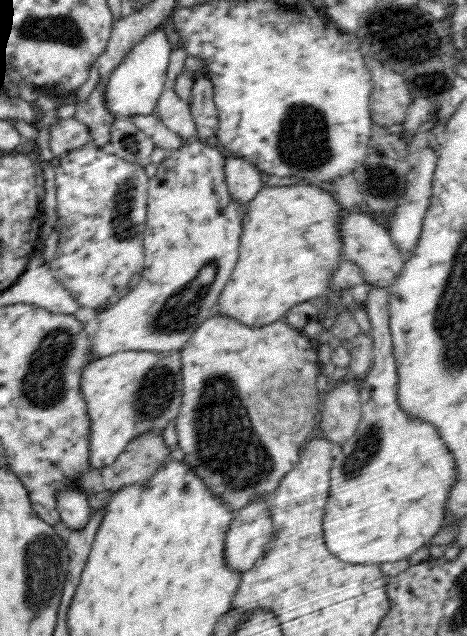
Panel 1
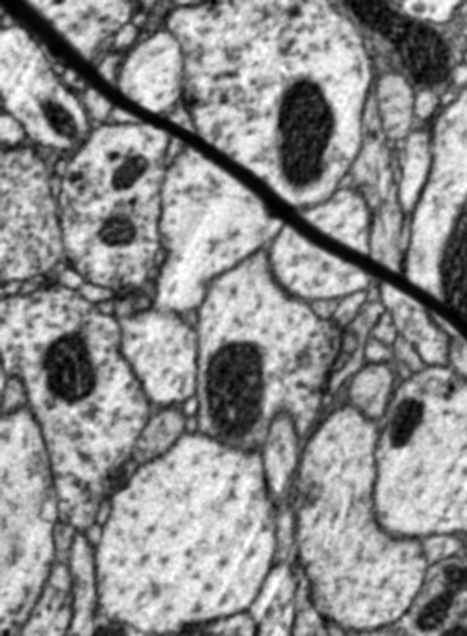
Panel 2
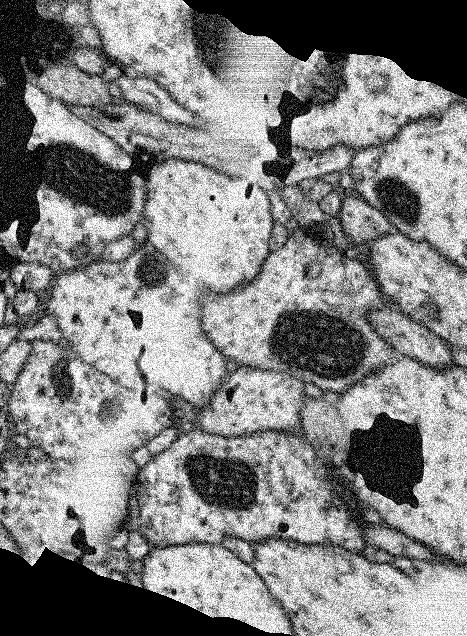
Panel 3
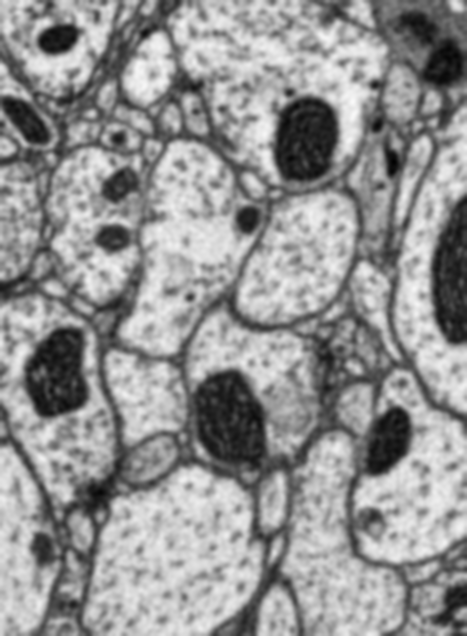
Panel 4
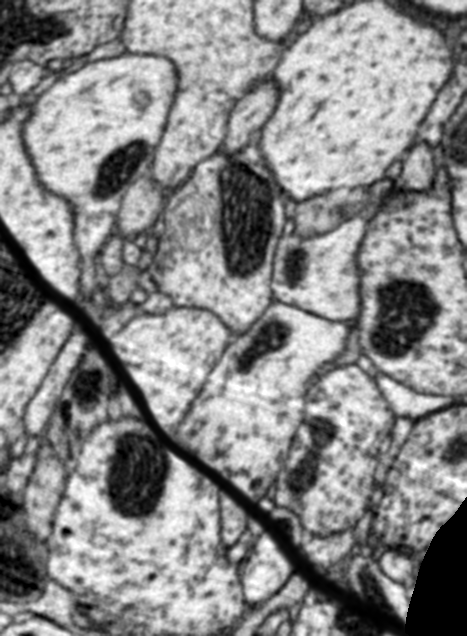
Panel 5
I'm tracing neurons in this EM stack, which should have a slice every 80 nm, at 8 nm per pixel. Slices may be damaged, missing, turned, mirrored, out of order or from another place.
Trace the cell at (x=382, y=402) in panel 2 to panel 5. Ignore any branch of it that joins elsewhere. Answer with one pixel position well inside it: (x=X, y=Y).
(x=140, y=207)

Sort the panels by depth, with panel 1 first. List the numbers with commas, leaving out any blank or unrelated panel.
1, 5, 4, 3, 2

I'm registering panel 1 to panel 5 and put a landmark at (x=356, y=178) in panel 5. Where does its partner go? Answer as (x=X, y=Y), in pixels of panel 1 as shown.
(x=125, y=494)

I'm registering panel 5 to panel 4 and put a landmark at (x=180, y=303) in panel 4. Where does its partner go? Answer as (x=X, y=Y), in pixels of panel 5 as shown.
(x=269, y=352)

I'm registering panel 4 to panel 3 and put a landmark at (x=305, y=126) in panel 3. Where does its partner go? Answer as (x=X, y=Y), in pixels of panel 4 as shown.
(x=421, y=317)

